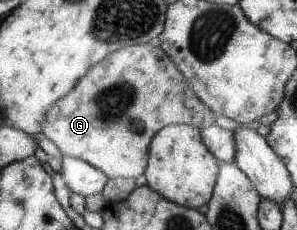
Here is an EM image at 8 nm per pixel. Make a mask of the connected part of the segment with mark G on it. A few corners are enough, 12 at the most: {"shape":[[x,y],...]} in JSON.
{"shape":[[115,51],[48,111],[42,136],[139,178],[169,125],[215,125],[175,61]]}

